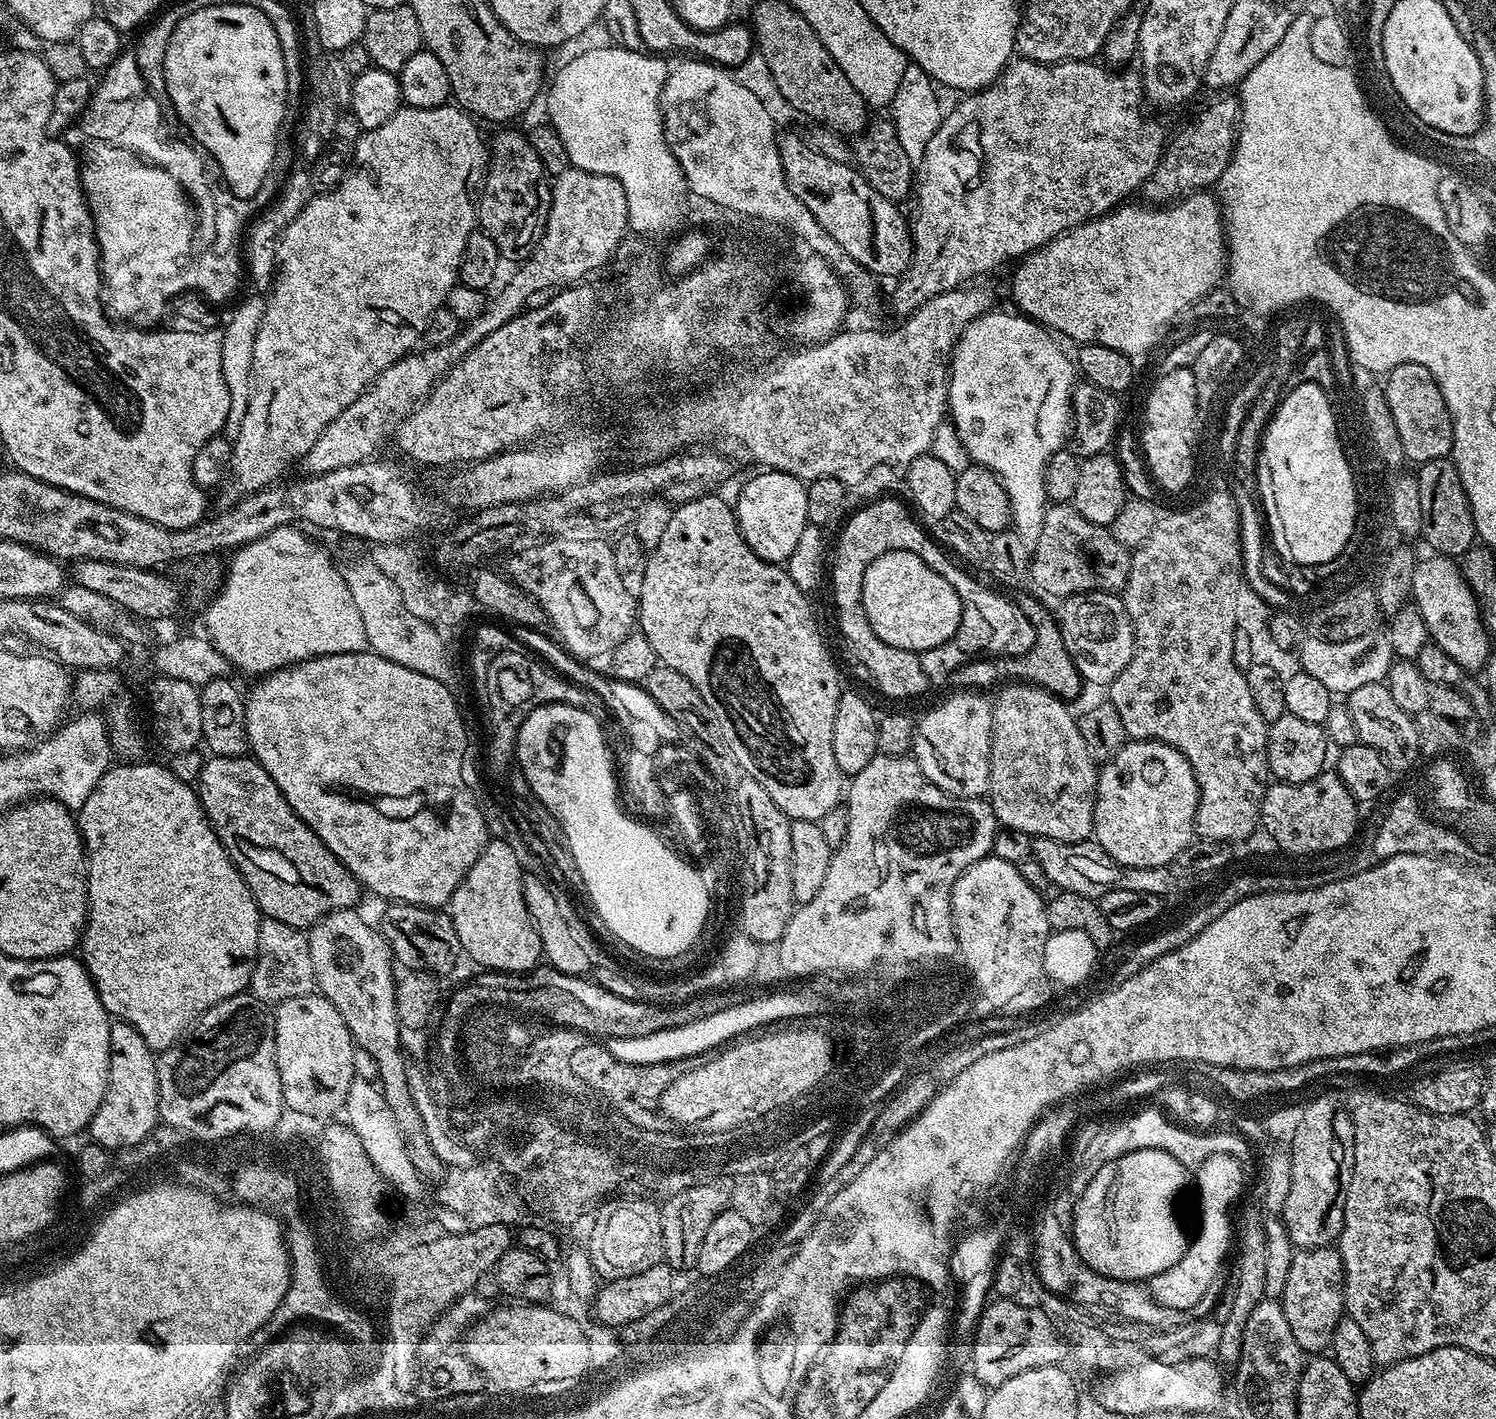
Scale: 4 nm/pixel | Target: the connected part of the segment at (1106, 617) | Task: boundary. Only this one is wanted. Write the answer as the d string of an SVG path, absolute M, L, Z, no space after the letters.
M1079 592L1076 596L1063 597L1061 604L1064 605L1058 611L1060 633L1074 666L1080 672L1081 681L1088 683L1089 680L1092 684L1111 686L1114 678L1118 678L1118 674L1126 670L1134 650L1134 630L1124 609L1123 599L1110 592Z

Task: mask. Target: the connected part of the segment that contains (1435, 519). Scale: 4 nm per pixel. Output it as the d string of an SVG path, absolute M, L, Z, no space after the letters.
M1451 459L1431 460L1419 465L1418 494L1422 494L1422 540L1429 544L1433 553L1459 558L1472 549L1478 537L1470 510L1468 495Z

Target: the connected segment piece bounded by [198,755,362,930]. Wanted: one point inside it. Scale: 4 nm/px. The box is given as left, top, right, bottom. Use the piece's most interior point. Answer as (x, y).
(295, 878)

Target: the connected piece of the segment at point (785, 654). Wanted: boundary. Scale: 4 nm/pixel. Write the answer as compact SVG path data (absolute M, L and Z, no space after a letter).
M716 494L677 504L672 508L672 517L663 531L661 541L656 548L651 549L650 555L644 561L644 570L639 577L640 592L638 591L638 628L646 638L650 638L650 646L654 646L657 661L663 667L678 670L685 678L694 682L694 690L702 694L706 706L714 710L714 718L718 718L718 726L722 730L722 738L731 750L732 757L742 771L749 775L754 782L762 782L766 786L766 794L774 798L774 802L786 813L788 819L819 821L831 808L837 807L842 800L842 773L838 762L834 762L834 714L838 710L840 693L840 676L836 673L836 664L820 637L820 628L812 617L812 608L808 605L809 597L788 577L787 571L781 565L772 564L769 560L758 558L754 550L745 542L740 533L740 524L736 520L734 508L727 505Z

